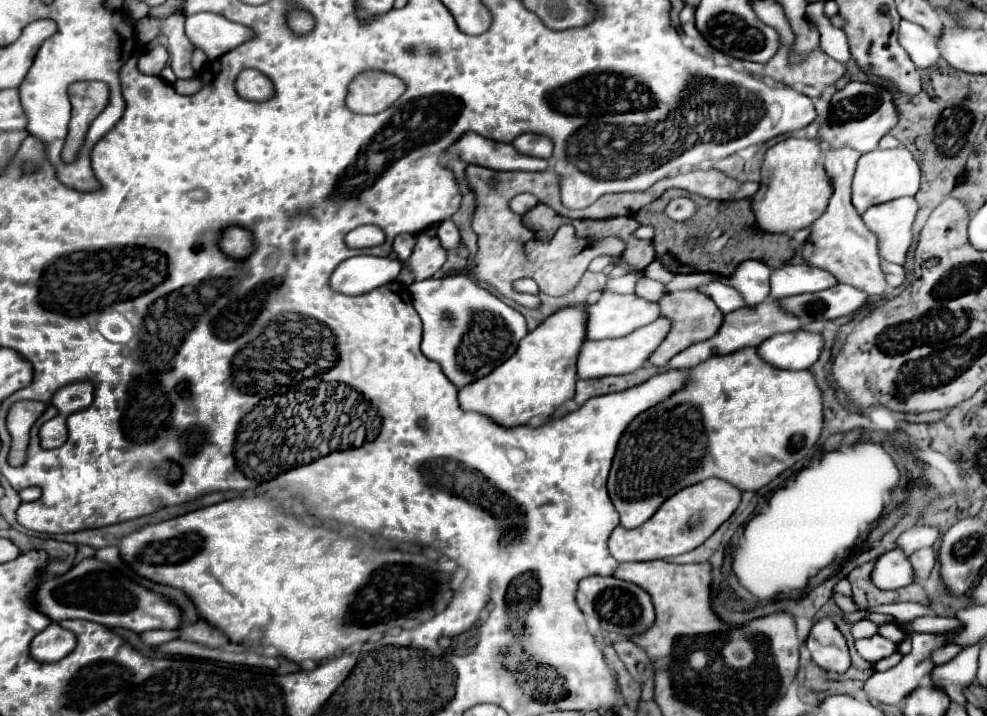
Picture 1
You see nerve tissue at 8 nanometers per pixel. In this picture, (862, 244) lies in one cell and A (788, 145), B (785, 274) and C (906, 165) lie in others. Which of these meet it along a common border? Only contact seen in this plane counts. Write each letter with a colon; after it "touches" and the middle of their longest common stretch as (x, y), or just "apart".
A: touches (831, 183)
B: touches (825, 269)
C: touches (850, 192)

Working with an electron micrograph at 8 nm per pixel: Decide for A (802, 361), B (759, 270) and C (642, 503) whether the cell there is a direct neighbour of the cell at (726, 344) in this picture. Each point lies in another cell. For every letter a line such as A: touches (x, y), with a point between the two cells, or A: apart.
A: touches (777, 334)
B: touches (756, 304)
C: touches (722, 354)

